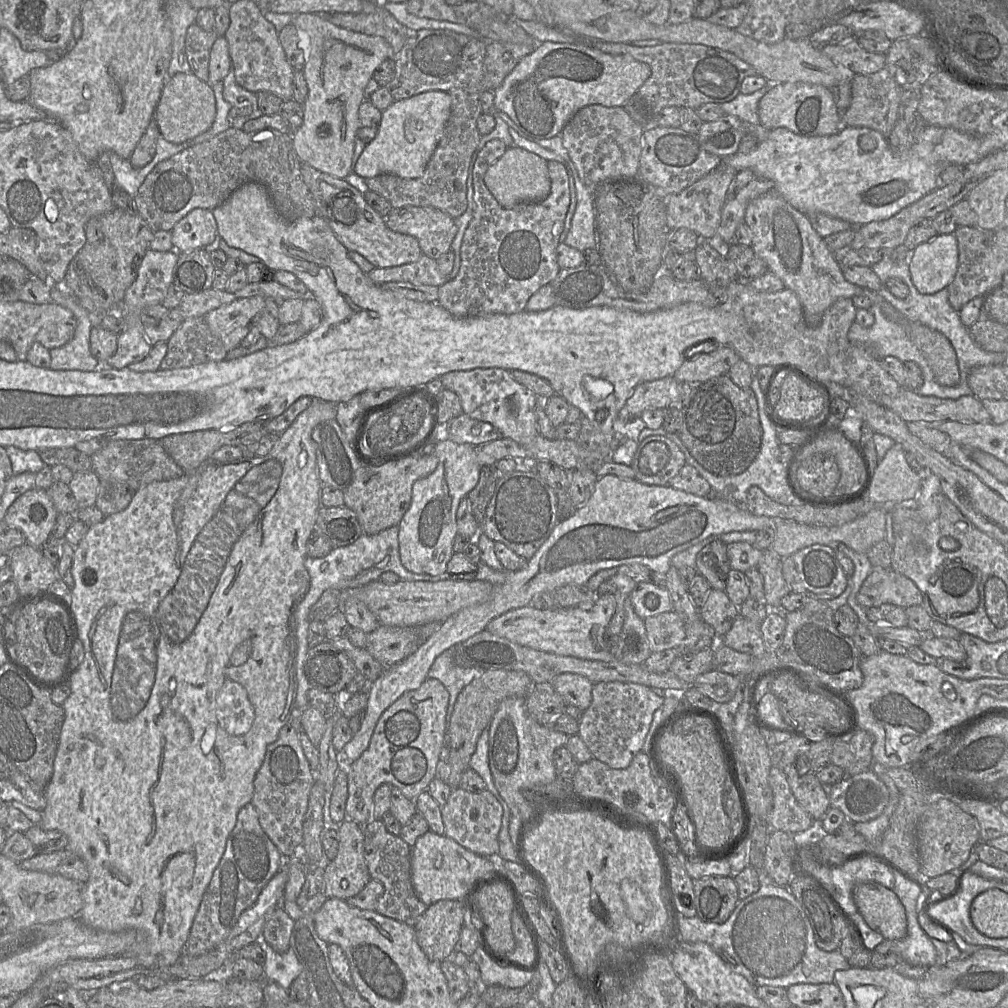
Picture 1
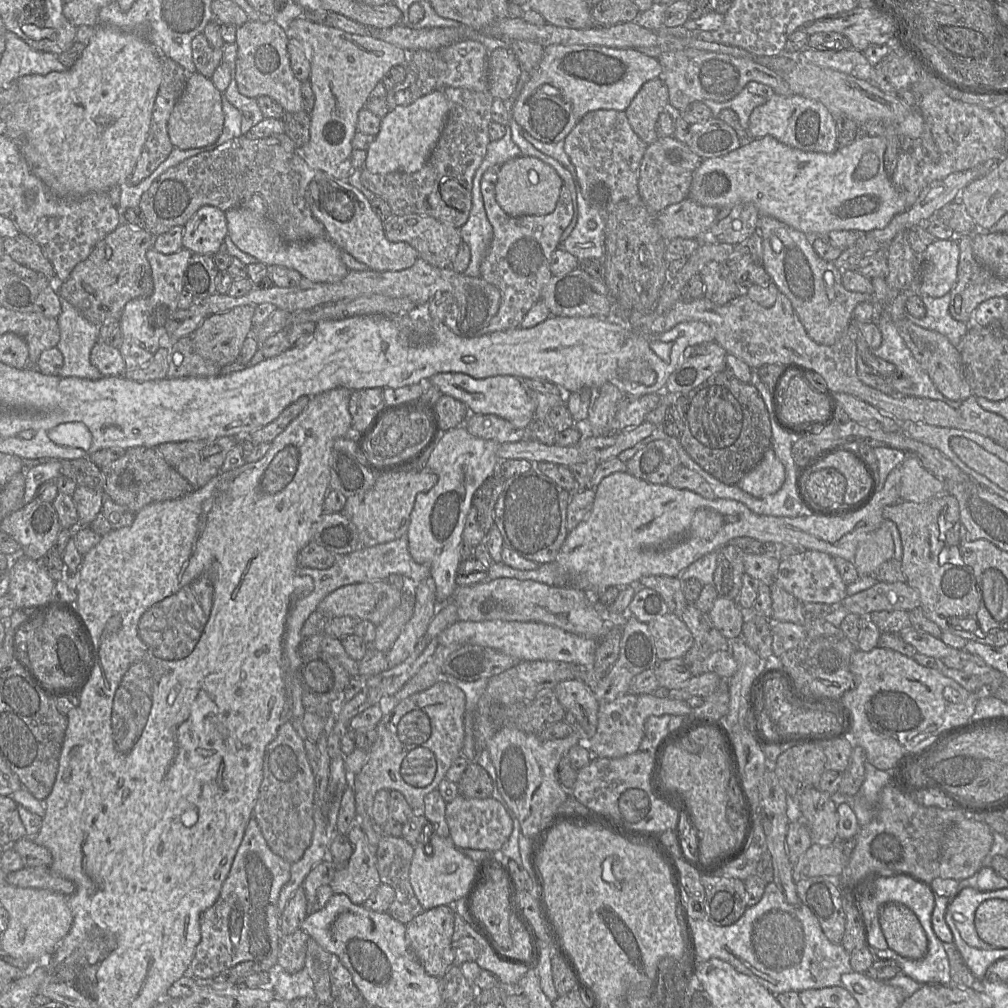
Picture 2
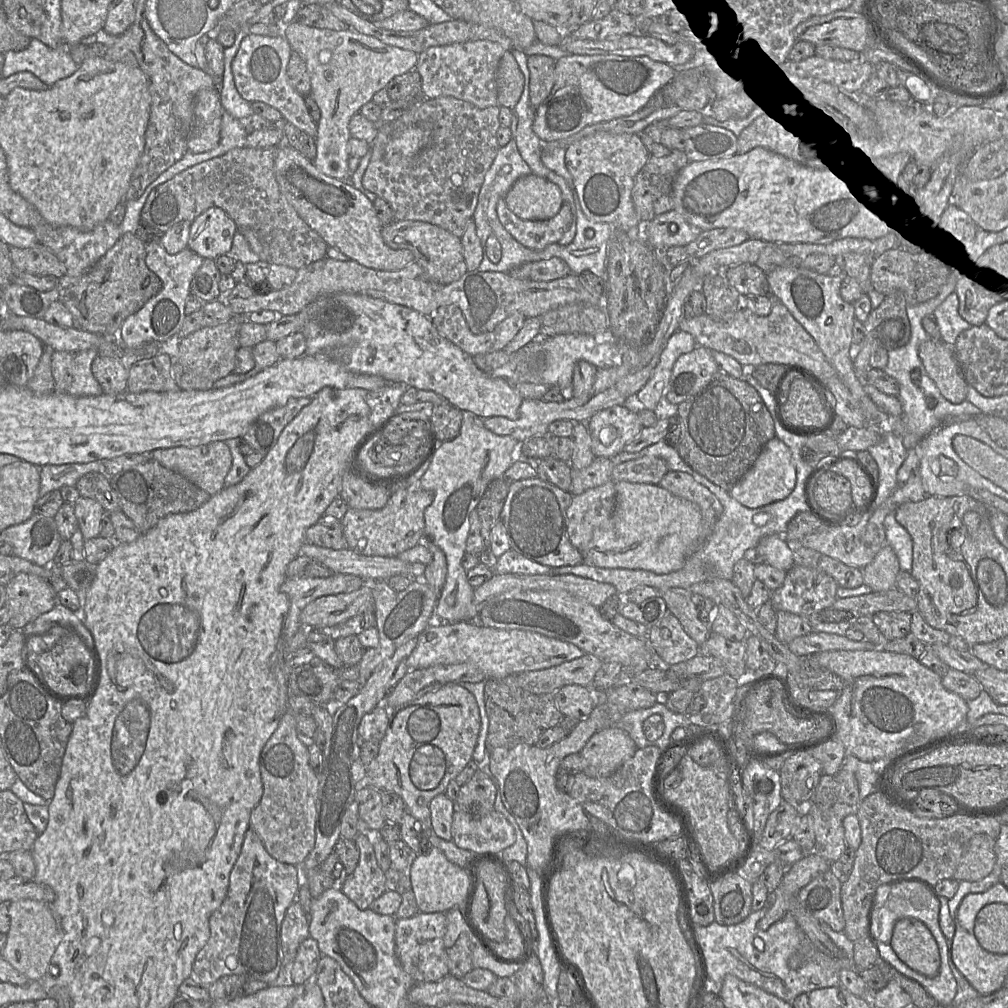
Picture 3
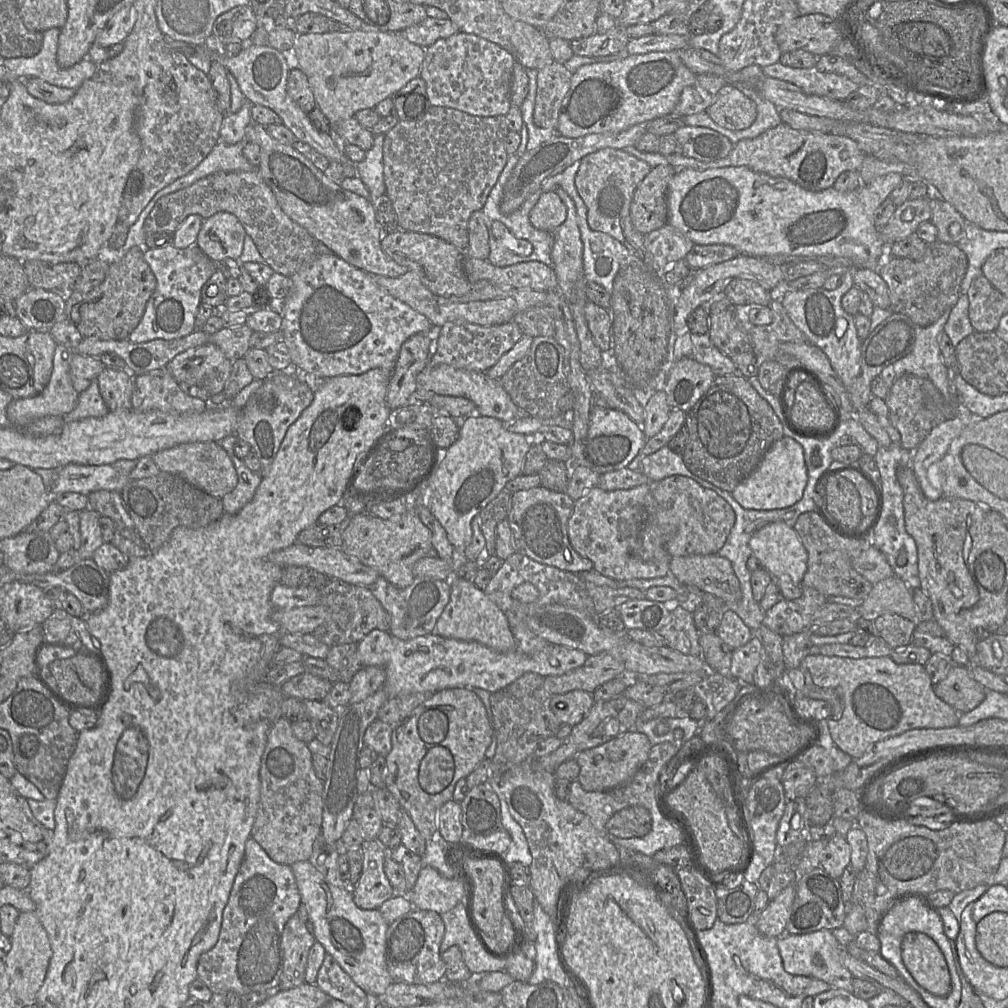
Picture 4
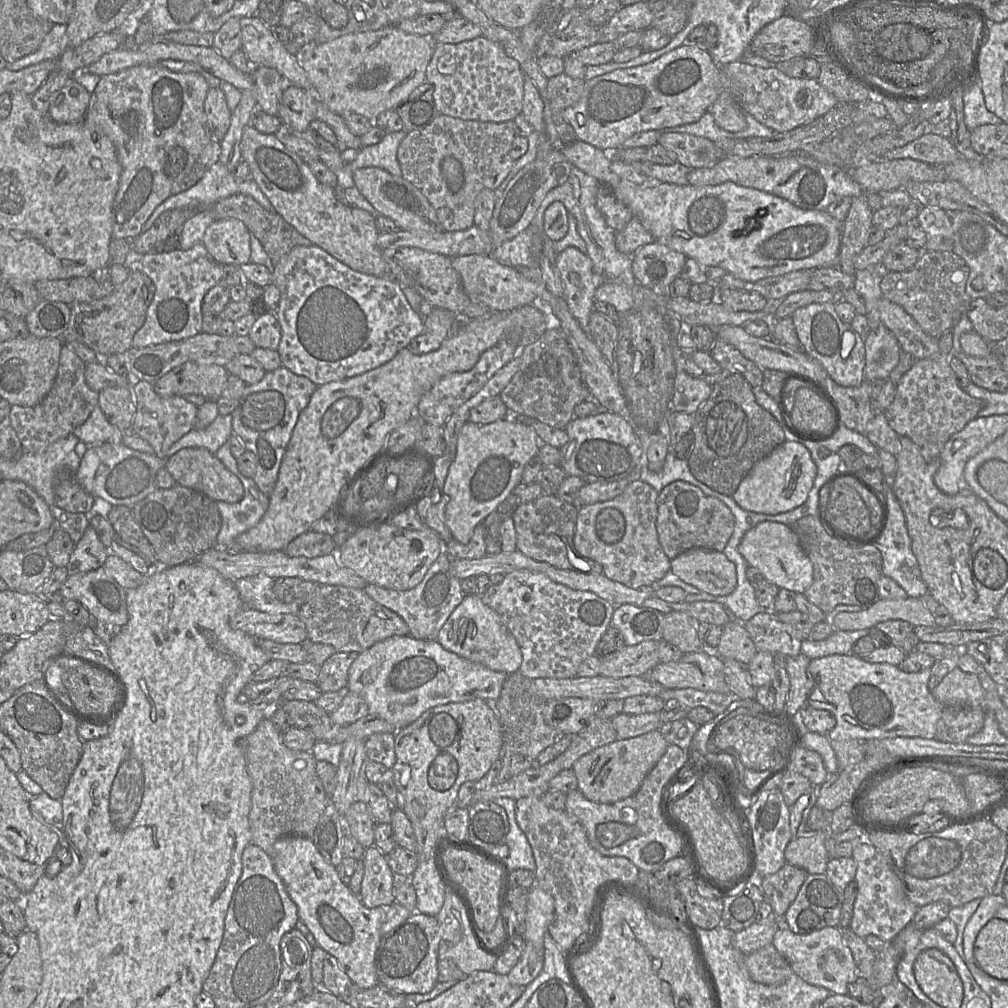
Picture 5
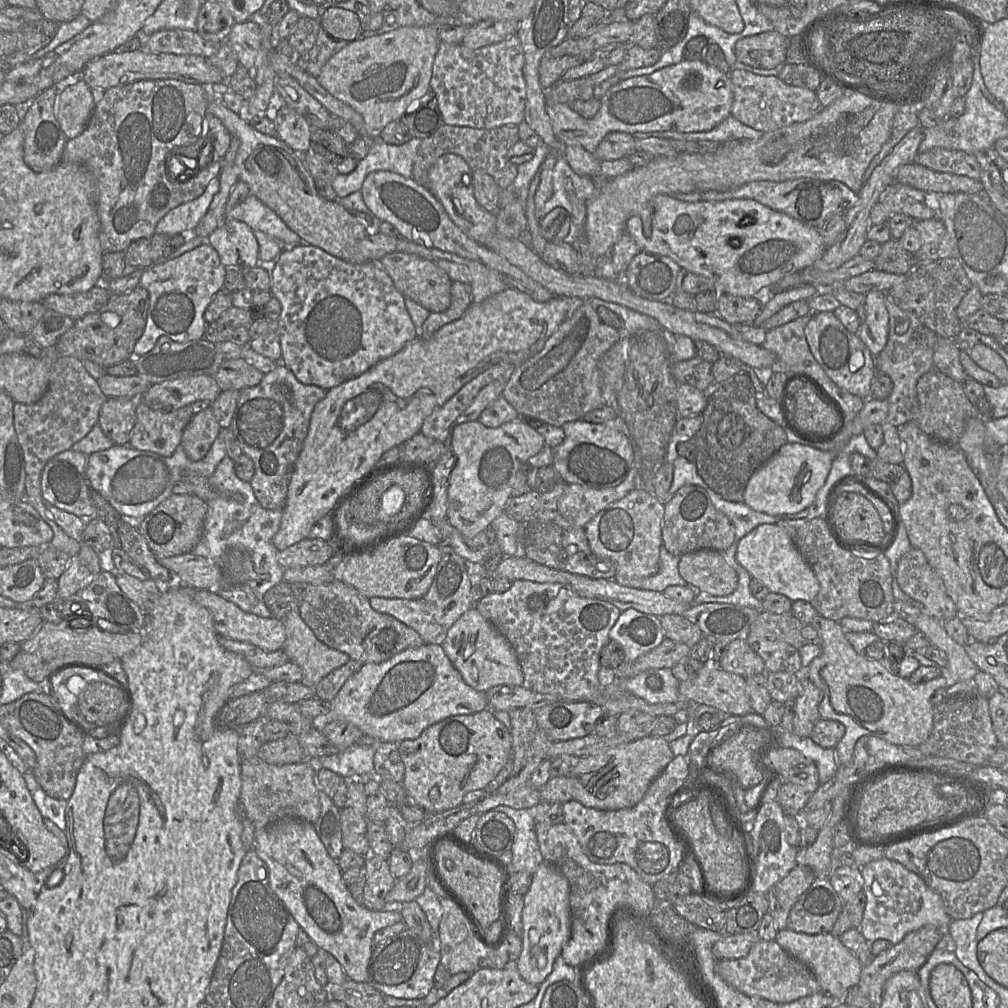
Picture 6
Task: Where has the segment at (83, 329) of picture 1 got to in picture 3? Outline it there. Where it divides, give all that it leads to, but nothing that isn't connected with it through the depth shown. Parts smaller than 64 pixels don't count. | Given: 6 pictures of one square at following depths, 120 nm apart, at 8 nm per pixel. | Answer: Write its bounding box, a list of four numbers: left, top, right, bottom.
[67,348,102,396]

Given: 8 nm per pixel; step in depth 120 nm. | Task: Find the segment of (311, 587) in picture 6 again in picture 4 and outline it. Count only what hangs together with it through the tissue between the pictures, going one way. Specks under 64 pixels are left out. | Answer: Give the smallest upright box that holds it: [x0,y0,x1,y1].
[311,579,391,647]

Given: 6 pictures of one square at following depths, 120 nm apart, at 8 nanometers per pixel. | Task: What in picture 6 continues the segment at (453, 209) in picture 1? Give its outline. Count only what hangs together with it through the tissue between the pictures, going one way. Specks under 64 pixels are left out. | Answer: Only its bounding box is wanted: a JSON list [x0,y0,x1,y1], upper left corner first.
[412,124,519,190]

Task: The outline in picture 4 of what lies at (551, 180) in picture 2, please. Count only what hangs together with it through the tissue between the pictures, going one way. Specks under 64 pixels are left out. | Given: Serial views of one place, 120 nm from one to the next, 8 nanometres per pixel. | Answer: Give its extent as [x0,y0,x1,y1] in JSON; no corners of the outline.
[530,191,567,233]

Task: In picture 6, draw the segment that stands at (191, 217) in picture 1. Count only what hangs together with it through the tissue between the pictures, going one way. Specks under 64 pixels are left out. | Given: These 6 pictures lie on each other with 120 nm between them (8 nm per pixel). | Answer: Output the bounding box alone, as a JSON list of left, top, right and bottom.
[206,220,268,268]

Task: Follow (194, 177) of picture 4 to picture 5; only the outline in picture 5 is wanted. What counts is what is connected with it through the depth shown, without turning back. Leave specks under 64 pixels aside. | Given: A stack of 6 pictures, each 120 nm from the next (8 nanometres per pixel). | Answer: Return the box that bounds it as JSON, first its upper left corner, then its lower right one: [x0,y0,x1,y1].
[142,161,276,232]

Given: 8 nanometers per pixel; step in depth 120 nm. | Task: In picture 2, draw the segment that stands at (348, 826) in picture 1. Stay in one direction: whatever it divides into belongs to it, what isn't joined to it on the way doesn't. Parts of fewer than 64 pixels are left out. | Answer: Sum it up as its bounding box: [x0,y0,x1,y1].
[330,818,381,905]

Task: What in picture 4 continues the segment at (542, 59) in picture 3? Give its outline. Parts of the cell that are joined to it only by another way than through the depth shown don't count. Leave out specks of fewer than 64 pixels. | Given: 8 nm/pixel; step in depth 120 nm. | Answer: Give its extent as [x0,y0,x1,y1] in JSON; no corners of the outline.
[533,61,571,132]

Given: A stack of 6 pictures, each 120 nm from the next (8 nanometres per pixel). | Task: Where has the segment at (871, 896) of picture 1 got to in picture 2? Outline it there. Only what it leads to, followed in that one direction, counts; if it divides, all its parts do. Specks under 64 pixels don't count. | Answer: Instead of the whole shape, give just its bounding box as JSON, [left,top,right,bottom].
[879,902,926,960]

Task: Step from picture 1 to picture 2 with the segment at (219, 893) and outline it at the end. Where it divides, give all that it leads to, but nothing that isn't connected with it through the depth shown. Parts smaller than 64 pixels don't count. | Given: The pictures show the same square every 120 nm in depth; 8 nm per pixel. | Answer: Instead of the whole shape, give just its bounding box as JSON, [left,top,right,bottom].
[190,817,291,979]

